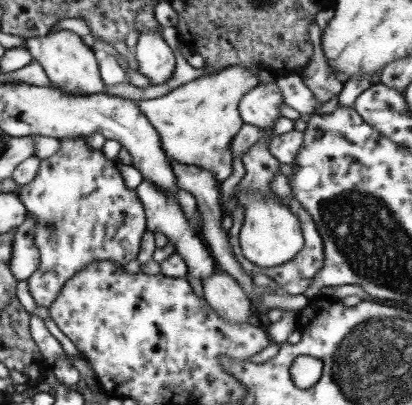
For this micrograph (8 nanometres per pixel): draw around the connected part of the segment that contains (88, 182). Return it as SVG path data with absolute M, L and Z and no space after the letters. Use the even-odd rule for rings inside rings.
M78 136L77 138L63 137L60 139L60 142L60 150L58 150L56 154L53 154L46 159L41 159L36 178L27 185L22 186L20 191L16 192L18 199L20 199L22 205L25 206L27 215L34 219L34 232L32 232L34 233L34 245L38 247L40 253L40 266L27 279L28 289L30 290L35 303L47 308L56 301L58 294L62 291L62 287L66 285L66 282L75 273L78 273L78 271L84 269L94 261L109 260L116 262L116 264L126 266L130 261L136 260L141 248L142 235L144 235L147 230L147 220L144 207L142 206L140 199L136 197L136 191L126 187L124 179L122 178L122 175L120 175L120 171L116 168L118 162L116 160L108 160L108 158L106 158L102 153L102 150L92 149L87 144L87 140L84 136Z

